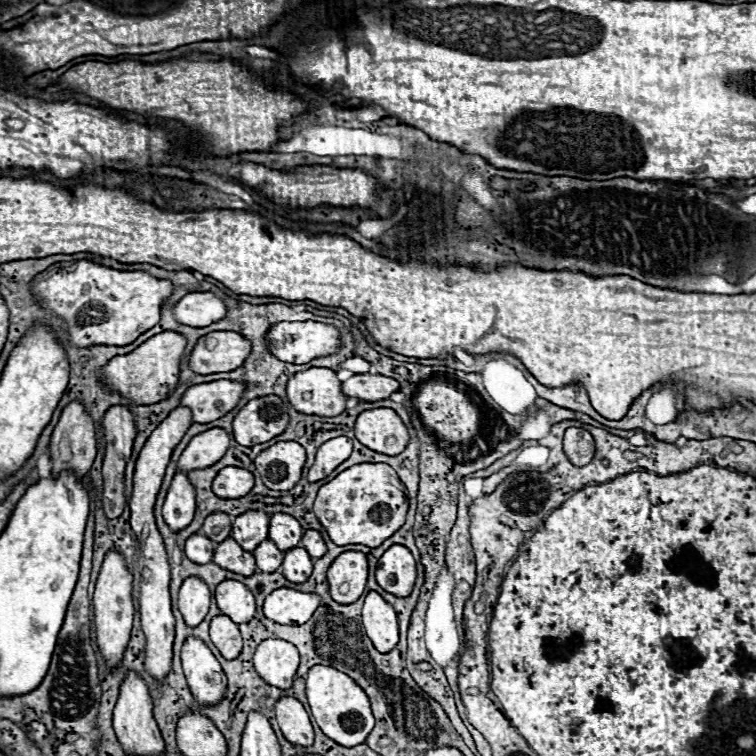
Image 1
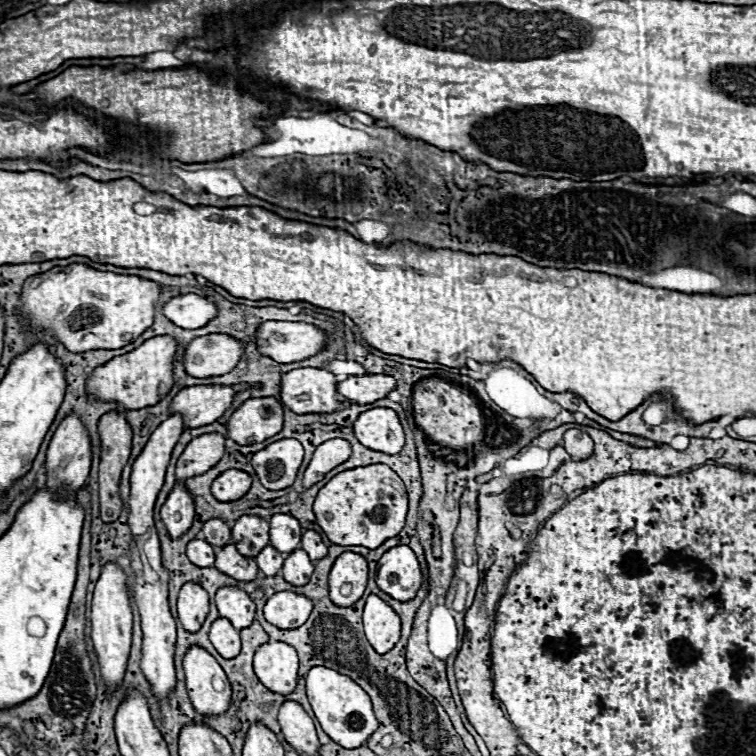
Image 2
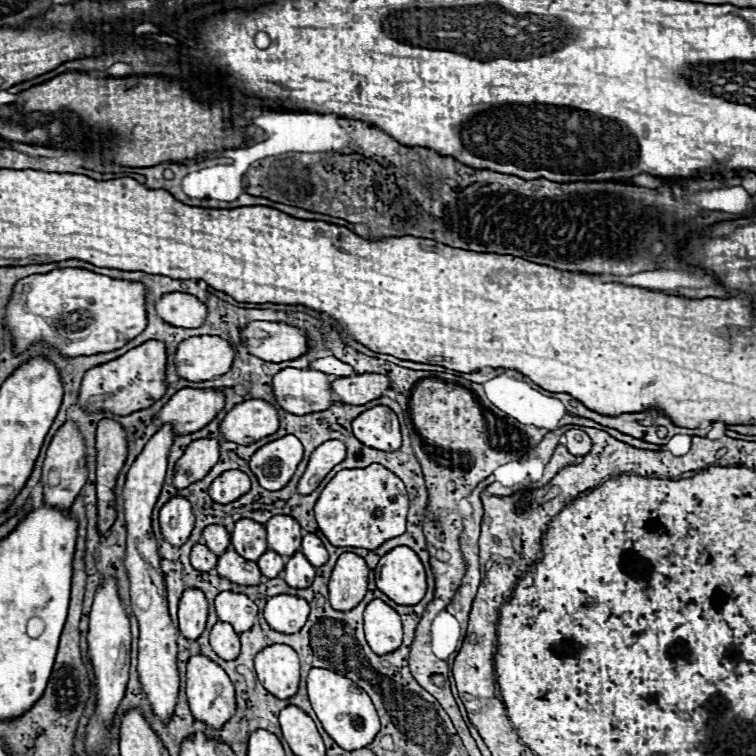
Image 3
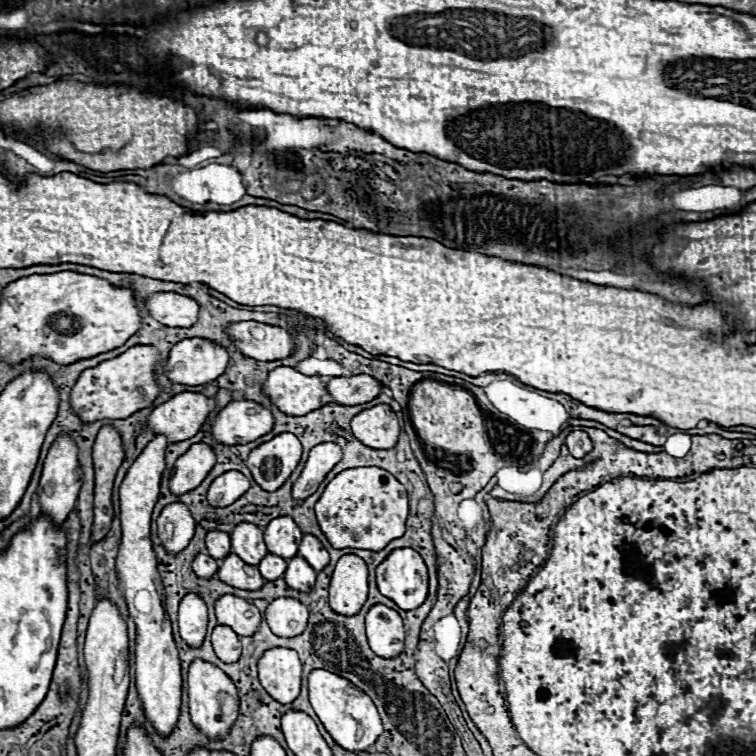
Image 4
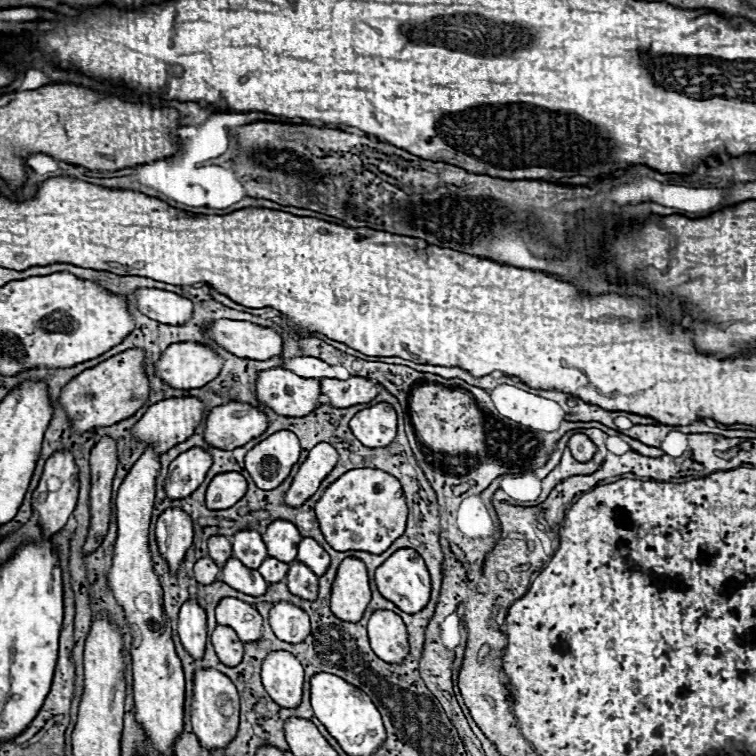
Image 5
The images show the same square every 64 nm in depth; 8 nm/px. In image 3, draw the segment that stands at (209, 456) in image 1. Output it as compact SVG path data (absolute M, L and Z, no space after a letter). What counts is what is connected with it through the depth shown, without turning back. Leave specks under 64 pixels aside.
M208 438L194 440L186 448L182 458L176 462L176 474L172 480L174 488L184 490L196 480L202 480L218 462L218 456L220 456L218 440L208 440Z

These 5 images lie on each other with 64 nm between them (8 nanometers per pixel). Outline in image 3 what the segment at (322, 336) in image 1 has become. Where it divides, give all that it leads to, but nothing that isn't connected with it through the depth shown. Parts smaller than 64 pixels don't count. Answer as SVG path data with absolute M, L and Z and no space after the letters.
M252 322L240 328L246 350L266 362L286 362L308 350L306 334L282 322Z

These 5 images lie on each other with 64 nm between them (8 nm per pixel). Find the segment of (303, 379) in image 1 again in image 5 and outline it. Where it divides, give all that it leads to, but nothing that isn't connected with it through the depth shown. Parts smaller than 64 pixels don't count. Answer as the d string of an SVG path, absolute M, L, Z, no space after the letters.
M284 368L260 370L256 378L256 400L278 416L300 418L318 408L320 380L300 378Z

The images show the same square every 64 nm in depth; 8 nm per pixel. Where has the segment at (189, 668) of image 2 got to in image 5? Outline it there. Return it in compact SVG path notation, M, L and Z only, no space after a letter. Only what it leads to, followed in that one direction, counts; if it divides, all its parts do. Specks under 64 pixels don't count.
M198 670L194 672L194 696L192 696L192 728L206 750L226 748L238 732L238 690L228 680L228 676L218 670Z

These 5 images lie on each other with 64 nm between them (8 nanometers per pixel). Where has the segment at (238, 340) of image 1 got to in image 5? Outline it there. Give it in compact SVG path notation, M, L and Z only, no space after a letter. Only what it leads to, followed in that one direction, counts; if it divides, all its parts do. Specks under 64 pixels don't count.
M196 342L168 346L154 362L156 376L176 390L202 388L220 374L222 358Z

